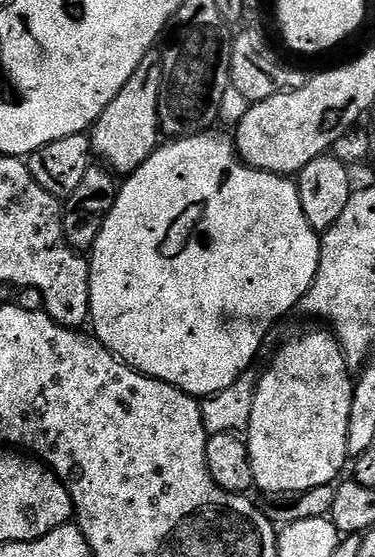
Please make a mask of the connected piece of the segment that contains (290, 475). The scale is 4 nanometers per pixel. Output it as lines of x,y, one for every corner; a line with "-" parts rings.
313,328
310,332
287,341
274,354
273,361
265,368
265,373
256,377
247,443
251,474
258,493
311,490
315,486
333,484
342,475
340,472
344,468
346,471
347,461
350,459
347,450
347,422
351,418
355,380
349,364
345,361
341,343
336,340
332,331
321,328

